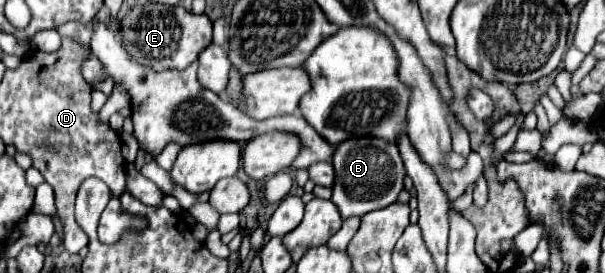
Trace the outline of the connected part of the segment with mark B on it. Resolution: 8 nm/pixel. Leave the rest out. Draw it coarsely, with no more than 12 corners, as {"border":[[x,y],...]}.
{"border":[[354,137],[332,155],[342,219],[392,205],[404,189],[398,147]]}

